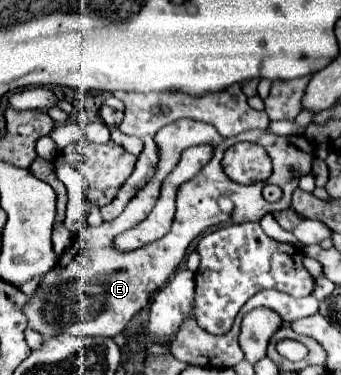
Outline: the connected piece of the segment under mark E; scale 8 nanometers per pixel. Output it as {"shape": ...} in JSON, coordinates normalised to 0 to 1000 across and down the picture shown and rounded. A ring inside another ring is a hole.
{"shape":[[[522,317],[487,333],[481,344],[463,349],[457,381],[469,397],[469,435],[446,483],[434,483],[434,493],[399,515],[399,525],[370,547],[352,579],[340,579],[323,595],[311,589],[293,605],[246,611],[223,632],[217,653],[176,685],[176,701],[129,733],[117,765],[70,819],[88,877],[106,877],[129,899],[170,893],[170,888],[205,888],[223,899],[252,899],[252,893],[340,899],[346,888],[358,888],[370,861],[422,813],[434,813],[440,792],[499,744],[499,733],[540,691],[540,675],[575,627],[645,595],[762,589],[780,568],[845,557],[856,536],[856,515],[874,499],[874,472],[909,461],[909,435],[927,413],[921,387],[903,381],[886,360],[862,360],[856,371],[856,365],[821,365],[786,355],[786,344],[739,344],[692,365],[657,371],[622,333],[581,328],[563,317]],[[698,376],[739,376],[780,397],[804,440],[804,456],[786,472],[786,483],[745,488],[745,493],[704,493],[663,472],[663,461],[645,445],[645,429],[657,419],[657,403]],[[575,387],[622,387],[628,413],[622,429],[610,429],[610,440],[598,440],[598,451],[587,451],[587,461],[569,477],[528,493],[516,515],[516,573],[510,573],[504,616],[487,632],[416,664],[381,675],[346,675],[323,653],[328,632],[428,584],[428,573],[452,557],[452,536],[469,520],[481,472],[504,461],[504,451],[522,440],[534,403]],[[780,488],[804,488],[833,509],[833,525],[815,541],[786,541],[768,525],[768,504]],[[657,536],[674,536],[674,568],[663,552],[651,552]]]}

